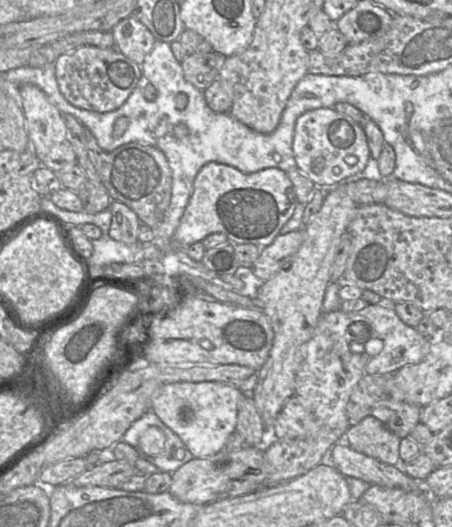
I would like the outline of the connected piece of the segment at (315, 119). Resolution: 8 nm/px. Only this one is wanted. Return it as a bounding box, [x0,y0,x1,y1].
[292,107,371,189]

